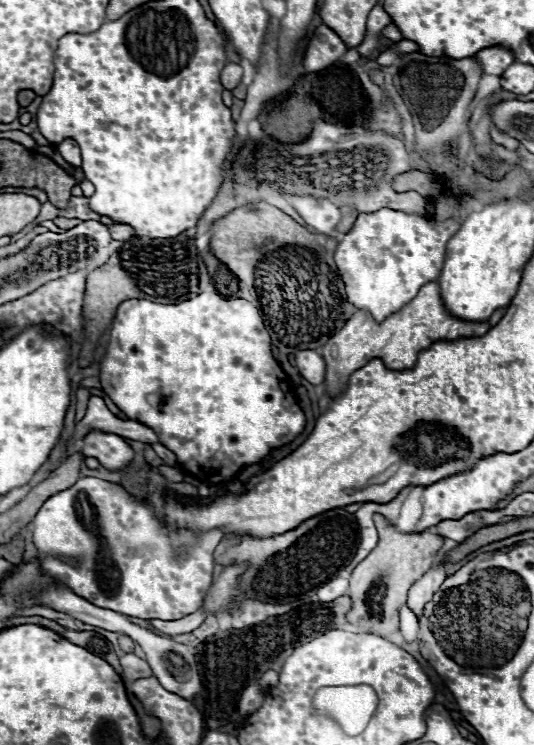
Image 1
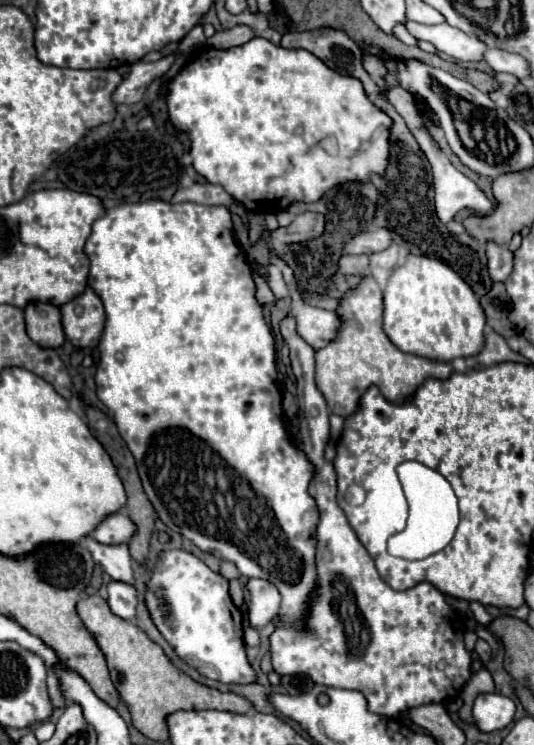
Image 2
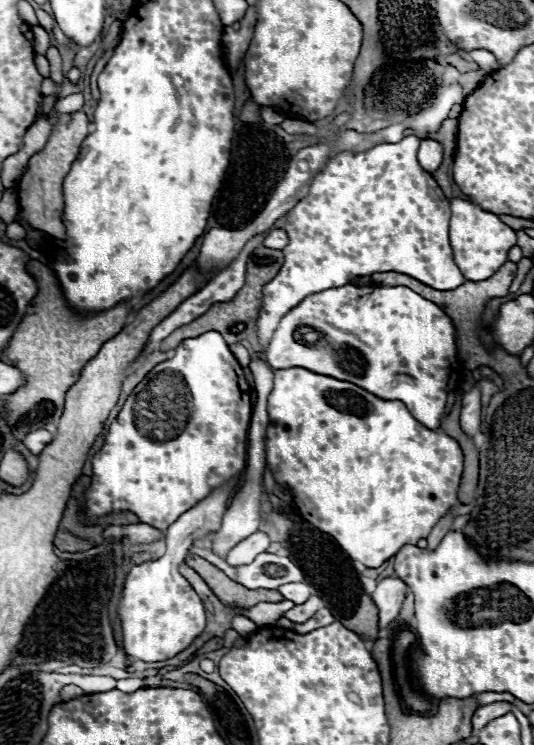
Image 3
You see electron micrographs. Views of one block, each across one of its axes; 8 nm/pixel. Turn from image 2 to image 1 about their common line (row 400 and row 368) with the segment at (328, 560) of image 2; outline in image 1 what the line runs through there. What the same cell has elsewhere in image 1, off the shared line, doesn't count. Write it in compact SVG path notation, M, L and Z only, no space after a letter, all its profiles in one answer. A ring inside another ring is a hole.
M300 350L296 354L296 368L310 384L324 382L324 358L314 350Z

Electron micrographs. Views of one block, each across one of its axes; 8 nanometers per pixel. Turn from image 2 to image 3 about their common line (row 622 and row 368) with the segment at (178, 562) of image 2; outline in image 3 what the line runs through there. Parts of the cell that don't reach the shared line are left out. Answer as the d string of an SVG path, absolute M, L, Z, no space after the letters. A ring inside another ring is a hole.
M210 330L198 338L186 338L176 348L174 358L158 364L134 388L116 422L110 424L106 442L92 460L94 476L92 486L86 492L86 516L94 520L114 510L130 510L140 518L140 522L166 530L188 508L204 500L212 488L240 474L246 466L246 434L251 415L251 387L222 334Z

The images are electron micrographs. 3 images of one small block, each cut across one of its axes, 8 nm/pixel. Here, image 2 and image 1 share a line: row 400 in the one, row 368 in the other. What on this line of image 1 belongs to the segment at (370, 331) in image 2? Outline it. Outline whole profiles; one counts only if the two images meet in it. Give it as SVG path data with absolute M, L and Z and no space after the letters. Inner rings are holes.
M436 280L428 282L420 288L420 292L404 308L400 308L398 312L394 312L392 316L388 316L380 324L372 318L370 312L364 312L364 310L354 312L354 316L346 322L346 326L338 334L334 334L328 340L328 344L322 348L322 356L326 360L324 388L330 394L330 398L336 398L338 394L342 394L346 390L350 374L378 356L384 360L384 364L390 370L410 368L416 362L418 352L432 344L432 342L424 342L424 338L428 338L428 340L440 340L440 338L456 340L456 338L482 336L488 330L490 330L490 324L486 320L484 322L468 322L468 320L460 320L460 318L452 316L444 308L444 302L440 296L440 284Z

